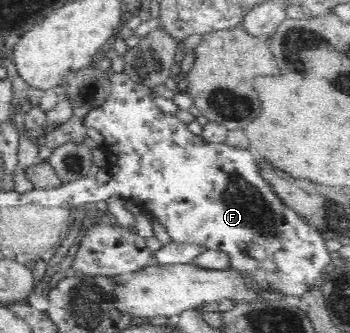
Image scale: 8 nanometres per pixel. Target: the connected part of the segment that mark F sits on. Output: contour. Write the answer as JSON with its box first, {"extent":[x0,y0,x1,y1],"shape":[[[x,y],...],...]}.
{"extent":[18,72,331,298],"shape":[[[111,72],[110,76],[110,96],[108,96],[108,99],[106,99],[101,107],[92,109],[87,113],[86,117],[84,117],[84,126],[98,130],[106,142],[105,147],[109,157],[108,173],[111,175],[108,183],[106,183],[104,187],[100,187],[100,185],[88,185],[88,179],[84,177],[84,179],[77,179],[76,181],[62,184],[55,188],[34,189],[34,191],[31,190],[30,193],[22,192],[22,195],[18,195],[18,199],[22,199],[22,203],[38,203],[38,205],[42,205],[42,207],[64,207],[64,209],[70,209],[70,207],[80,207],[80,205],[84,205],[84,203],[104,201],[104,199],[108,199],[112,197],[112,195],[118,195],[118,197],[122,197],[124,200],[131,201],[142,210],[146,209],[148,212],[154,214],[154,218],[166,228],[166,231],[170,234],[174,243],[192,243],[204,250],[214,250],[225,253],[227,255],[227,261],[229,261],[229,269],[237,271],[239,277],[241,277],[247,285],[251,285],[253,289],[258,289],[257,293],[268,293],[269,296],[277,297],[281,295],[282,298],[302,297],[302,295],[317,287],[319,284],[318,279],[320,275],[322,275],[322,271],[324,271],[326,265],[331,262],[325,239],[320,236],[317,230],[314,230],[314,227],[308,226],[302,216],[298,215],[293,209],[286,207],[286,205],[277,198],[272,188],[266,183],[266,180],[262,179],[258,173],[257,155],[253,151],[231,147],[225,142],[220,144],[205,142],[202,136],[193,135],[188,130],[188,125],[181,122],[176,116],[163,113],[162,109],[154,103],[150,88],[134,82],[123,72],[118,74]]]}

